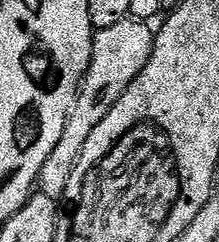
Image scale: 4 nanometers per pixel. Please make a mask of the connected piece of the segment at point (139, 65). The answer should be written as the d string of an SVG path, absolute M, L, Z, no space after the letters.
M130 18L117 22L117 26L109 26L109 30L95 32L95 41L91 51L91 65L79 87L79 97L75 99L73 110L69 114L69 122L65 122L65 134L61 134L61 142L53 154L41 166L41 174L37 185L38 191L49 198L62 201L65 190L69 186L69 178L73 178L73 170L81 158L81 150L85 150L85 142L89 142L89 134L97 130L97 122L113 110L117 98L125 94L125 90L145 70L151 52L155 48L155 32L150 23Z

